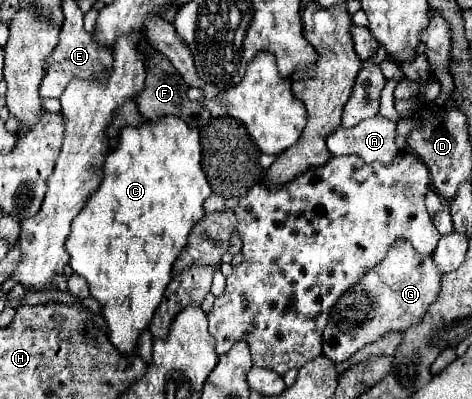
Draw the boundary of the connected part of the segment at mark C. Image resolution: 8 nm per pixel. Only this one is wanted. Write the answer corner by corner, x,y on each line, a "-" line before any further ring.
166,115
164,119
156,119
156,123
142,123
140,127
124,127
124,131
120,131
120,137
118,137
118,145
116,149
112,149
106,159
104,159
104,165
102,165
102,181
98,185
98,189
88,197
86,205
82,207
82,211
78,213
78,217
72,221
72,231
68,235
68,241
66,241
66,249
68,249
68,255
70,255
70,267
74,269
74,273
82,275
88,285
90,285
90,293
92,297
100,303
102,307
102,315
108,323
108,331
110,331
110,341
116,349
120,349
120,353
132,353
134,351
134,345
136,345
136,339
138,335
150,325
152,321
152,315
158,307
158,303
162,301
162,295
164,295
164,289
166,285
170,283
172,279
172,263
176,261
178,253
182,251
182,247
186,245
186,239
194,227
194,223
198,223
202,217
204,217
204,209
202,209
202,203
204,199
212,193
210,189
210,183
202,171
202,147
200,147
200,135
198,135
198,129
190,129
182,119
176,119
174,115

